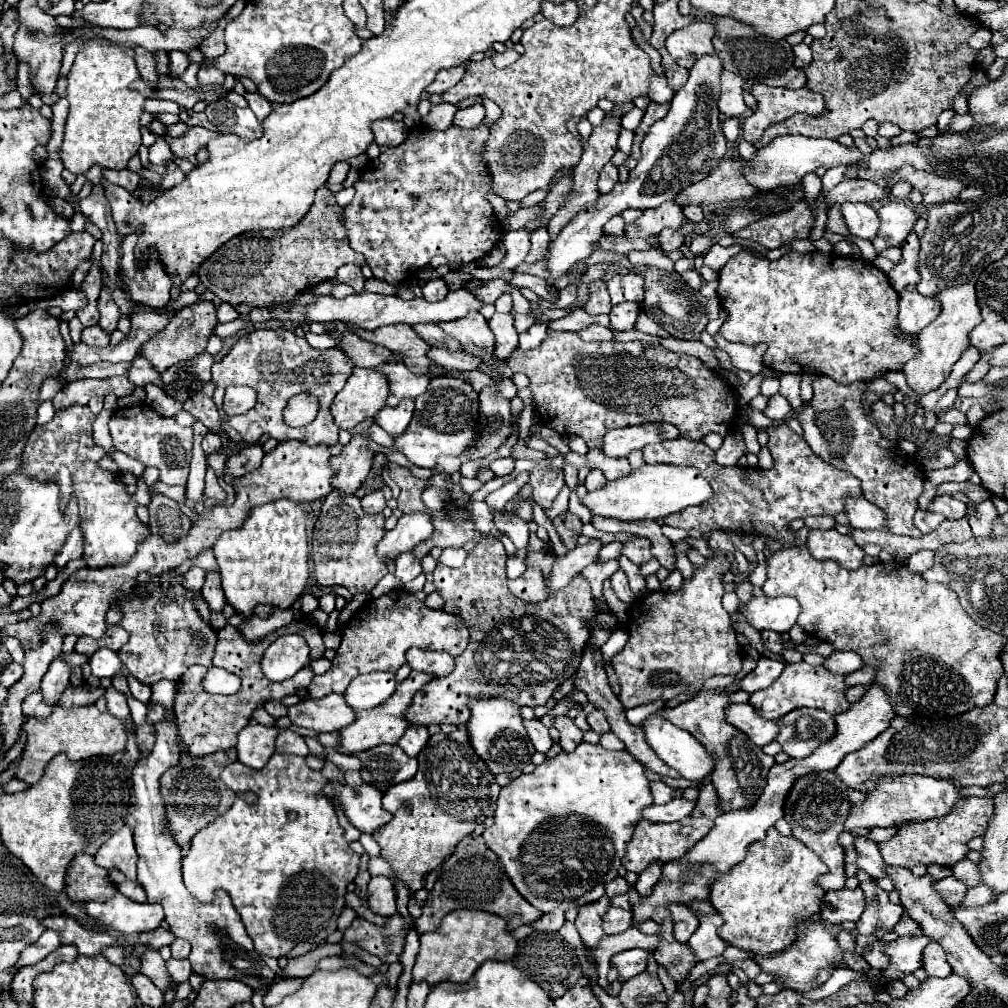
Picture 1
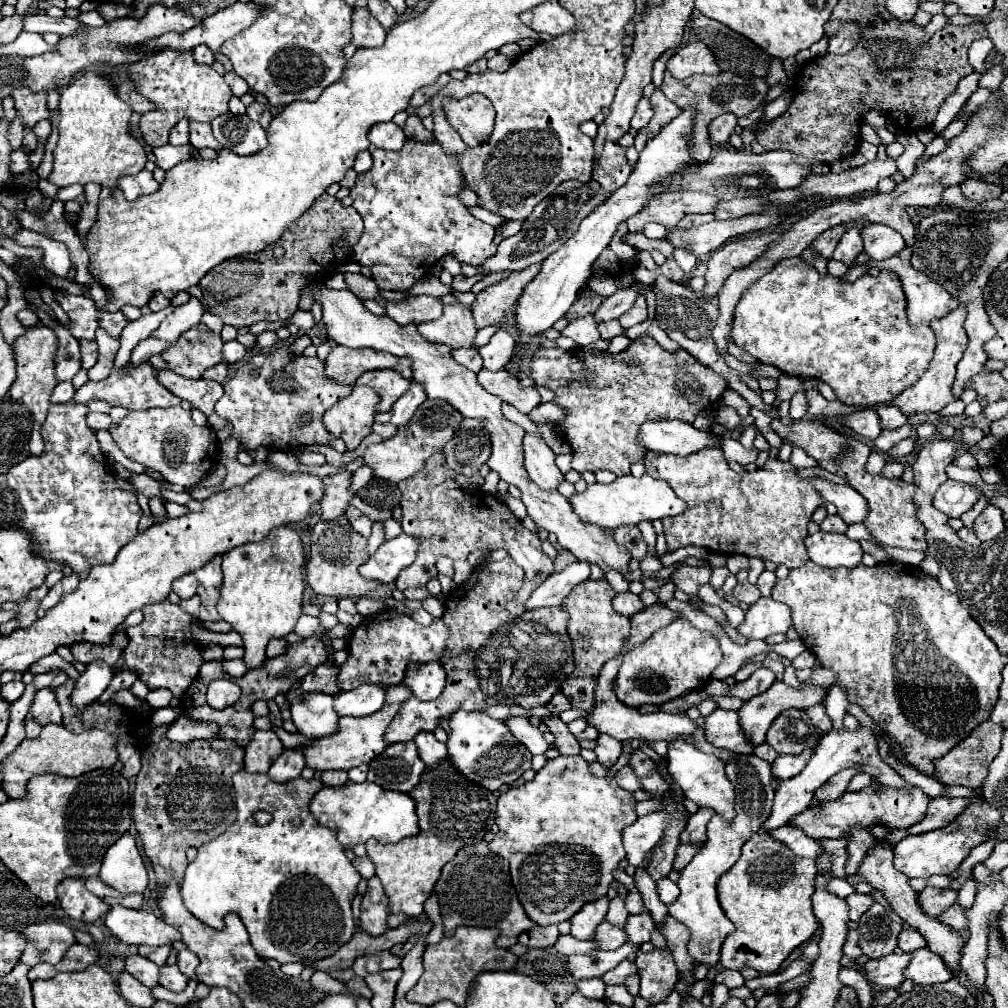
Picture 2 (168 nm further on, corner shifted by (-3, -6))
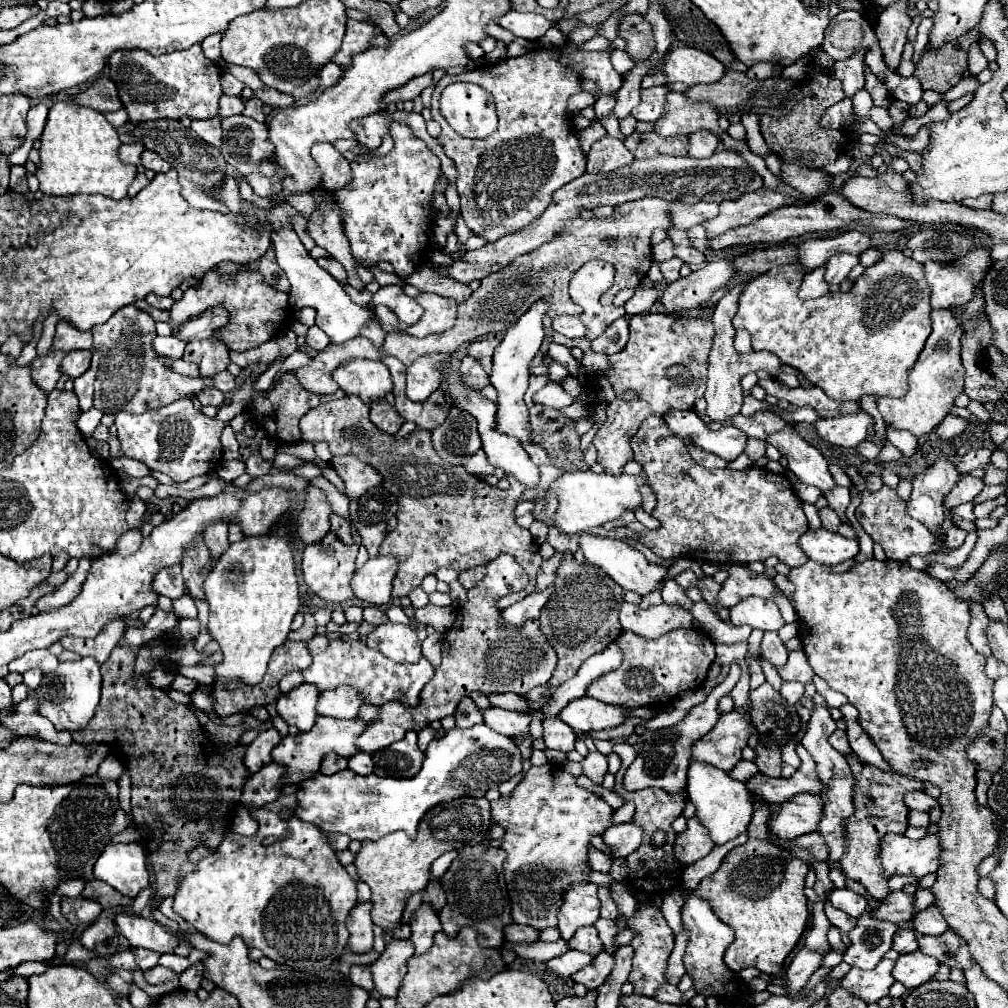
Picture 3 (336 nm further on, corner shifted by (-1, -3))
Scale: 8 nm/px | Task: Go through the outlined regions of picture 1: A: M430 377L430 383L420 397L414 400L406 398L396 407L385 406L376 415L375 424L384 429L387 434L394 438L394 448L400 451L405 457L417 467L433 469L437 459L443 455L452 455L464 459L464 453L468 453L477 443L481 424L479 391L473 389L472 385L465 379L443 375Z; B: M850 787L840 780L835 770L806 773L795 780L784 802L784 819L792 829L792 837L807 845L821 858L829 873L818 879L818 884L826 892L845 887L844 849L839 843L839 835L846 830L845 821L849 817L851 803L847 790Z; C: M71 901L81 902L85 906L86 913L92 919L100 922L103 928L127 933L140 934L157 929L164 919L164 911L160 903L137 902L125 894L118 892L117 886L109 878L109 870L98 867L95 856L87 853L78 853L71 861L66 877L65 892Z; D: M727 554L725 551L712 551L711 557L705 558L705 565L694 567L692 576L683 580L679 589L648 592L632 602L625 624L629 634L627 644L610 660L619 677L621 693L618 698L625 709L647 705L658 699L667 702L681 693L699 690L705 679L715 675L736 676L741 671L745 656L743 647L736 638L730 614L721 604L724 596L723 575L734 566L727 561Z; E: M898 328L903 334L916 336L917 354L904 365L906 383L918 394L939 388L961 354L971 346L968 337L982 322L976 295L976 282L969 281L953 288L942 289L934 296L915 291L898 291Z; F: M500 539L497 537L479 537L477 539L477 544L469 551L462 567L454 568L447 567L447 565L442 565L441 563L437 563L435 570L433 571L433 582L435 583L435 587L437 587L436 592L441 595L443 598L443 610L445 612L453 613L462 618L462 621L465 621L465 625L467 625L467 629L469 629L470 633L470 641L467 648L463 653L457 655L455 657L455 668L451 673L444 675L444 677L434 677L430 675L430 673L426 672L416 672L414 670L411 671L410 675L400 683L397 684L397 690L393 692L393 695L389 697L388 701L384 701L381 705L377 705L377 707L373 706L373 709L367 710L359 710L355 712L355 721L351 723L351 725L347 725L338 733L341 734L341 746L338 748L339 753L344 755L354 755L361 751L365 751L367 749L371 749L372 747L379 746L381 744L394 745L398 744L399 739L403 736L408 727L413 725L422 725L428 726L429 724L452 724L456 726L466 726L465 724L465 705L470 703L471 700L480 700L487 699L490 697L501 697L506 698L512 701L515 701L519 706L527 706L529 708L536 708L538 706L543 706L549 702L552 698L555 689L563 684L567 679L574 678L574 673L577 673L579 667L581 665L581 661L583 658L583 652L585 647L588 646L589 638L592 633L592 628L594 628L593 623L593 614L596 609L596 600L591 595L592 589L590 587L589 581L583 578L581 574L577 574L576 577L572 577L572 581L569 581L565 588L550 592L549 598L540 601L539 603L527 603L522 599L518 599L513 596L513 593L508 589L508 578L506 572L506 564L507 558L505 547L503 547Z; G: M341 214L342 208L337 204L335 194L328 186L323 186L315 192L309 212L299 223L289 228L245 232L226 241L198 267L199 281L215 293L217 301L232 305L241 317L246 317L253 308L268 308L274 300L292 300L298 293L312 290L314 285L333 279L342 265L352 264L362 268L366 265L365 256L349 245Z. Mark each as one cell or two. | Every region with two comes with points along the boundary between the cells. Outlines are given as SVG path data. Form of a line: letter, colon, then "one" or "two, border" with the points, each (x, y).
A: two, border (414, 400), (413, 412), (408, 426), (399, 436), (394, 438)
B: one
C: two, border (117, 892), (101, 901), (93, 899), (86, 900), (83, 903)
D: one
E: two, border (934, 295), (940, 305), (939, 311), (936, 317), (915, 335)
F: two, border (434, 678), (429, 680), (412, 697), (412, 701), (404, 713), (404, 716), (411, 723)
G: one

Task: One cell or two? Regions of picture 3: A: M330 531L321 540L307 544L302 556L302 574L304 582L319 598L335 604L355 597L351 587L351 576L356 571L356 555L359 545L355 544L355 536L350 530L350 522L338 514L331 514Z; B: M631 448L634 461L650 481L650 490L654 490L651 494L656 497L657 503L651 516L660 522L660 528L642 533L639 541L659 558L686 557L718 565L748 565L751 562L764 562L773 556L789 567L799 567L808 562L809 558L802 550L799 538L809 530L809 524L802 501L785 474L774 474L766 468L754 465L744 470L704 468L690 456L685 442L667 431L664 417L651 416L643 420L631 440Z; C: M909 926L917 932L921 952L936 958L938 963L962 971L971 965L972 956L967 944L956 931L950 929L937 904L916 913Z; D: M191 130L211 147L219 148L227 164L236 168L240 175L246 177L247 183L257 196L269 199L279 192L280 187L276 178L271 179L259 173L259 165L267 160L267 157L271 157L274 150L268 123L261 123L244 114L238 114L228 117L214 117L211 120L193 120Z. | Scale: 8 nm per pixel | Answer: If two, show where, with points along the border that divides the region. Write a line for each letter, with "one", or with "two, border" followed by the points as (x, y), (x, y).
A: two, border (330, 531), (341, 541), (348, 544), (354, 543)
B: one
C: two, border (949, 929), (937, 935), (917, 935)
D: two, border (221, 117), (221, 133), (219, 148)

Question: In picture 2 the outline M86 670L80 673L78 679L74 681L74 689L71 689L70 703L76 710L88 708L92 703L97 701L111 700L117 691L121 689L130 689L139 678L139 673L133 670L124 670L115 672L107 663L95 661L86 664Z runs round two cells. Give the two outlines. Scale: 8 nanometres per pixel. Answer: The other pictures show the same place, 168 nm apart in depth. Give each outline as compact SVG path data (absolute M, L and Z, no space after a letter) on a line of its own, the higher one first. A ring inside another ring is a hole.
M100 660L86 664L85 669L74 681L74 689L71 689L69 698L76 710L83 710L99 701L115 674L113 668Z
M124 670L115 672L112 682L109 683L106 691L99 697L99 701L111 700L117 691L121 689L130 689L139 678L139 673L133 670Z

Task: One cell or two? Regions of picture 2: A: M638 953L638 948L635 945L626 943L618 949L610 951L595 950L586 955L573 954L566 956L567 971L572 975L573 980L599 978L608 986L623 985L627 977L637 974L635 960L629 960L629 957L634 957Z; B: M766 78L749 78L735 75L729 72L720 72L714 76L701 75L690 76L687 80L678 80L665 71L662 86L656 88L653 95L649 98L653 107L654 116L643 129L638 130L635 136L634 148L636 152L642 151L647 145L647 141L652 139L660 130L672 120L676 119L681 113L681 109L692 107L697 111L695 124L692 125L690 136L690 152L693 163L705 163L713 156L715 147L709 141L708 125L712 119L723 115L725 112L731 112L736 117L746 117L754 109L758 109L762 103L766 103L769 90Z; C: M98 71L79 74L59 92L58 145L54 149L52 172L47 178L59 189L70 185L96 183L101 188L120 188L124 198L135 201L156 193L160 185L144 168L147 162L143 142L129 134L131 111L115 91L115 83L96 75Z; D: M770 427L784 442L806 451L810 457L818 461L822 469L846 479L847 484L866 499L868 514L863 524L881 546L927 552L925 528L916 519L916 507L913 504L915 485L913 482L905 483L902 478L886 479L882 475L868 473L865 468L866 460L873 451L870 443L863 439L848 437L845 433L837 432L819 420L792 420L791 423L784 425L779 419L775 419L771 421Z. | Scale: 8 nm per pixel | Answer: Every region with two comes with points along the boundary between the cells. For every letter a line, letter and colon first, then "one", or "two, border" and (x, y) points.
A: two, border (628, 960), (621, 960), (598, 977)
B: two, border (658, 88), (670, 99), (681, 108)
C: two, border (144, 169), (134, 174), (123, 175), (117, 181), (119, 187)
D: one

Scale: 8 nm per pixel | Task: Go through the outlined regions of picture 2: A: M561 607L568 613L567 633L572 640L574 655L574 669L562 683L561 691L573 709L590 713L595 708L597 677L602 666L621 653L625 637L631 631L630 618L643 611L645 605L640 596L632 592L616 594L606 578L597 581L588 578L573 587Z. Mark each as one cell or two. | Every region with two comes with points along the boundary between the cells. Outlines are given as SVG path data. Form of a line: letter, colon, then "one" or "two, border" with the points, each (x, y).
A: two, border (616, 594), (612, 599), (612, 607), (620, 614), (624, 614), (629, 618)

